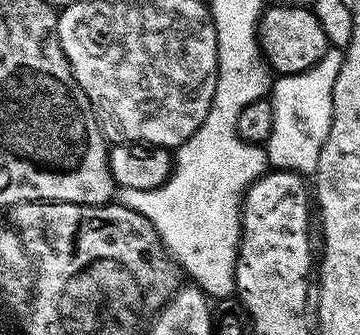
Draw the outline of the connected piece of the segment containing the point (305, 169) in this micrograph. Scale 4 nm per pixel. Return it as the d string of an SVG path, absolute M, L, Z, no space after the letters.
M331 48L322 56L319 64L298 74L282 74L272 83L273 123L269 141L264 143L270 167L293 170L302 176L312 175L316 171L319 152L323 152L323 144L331 128L333 85L339 76L342 57L340 49Z

